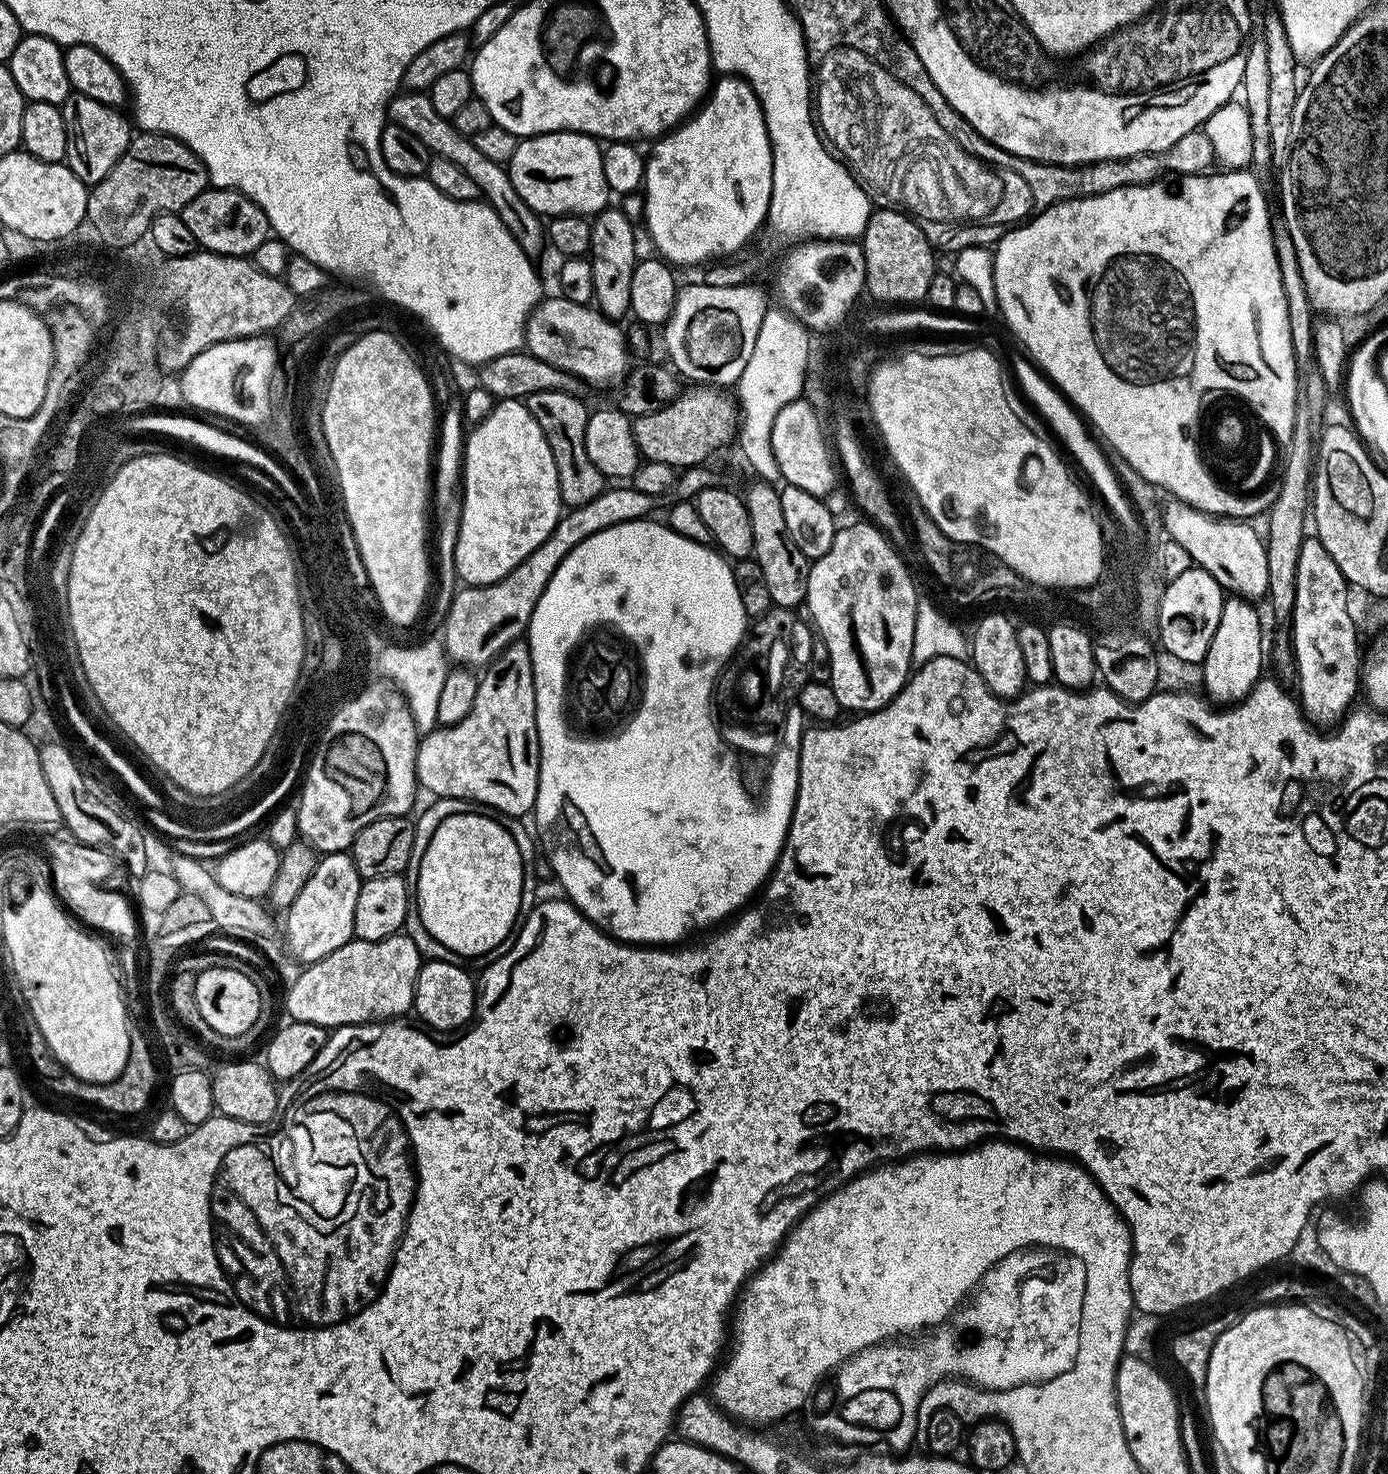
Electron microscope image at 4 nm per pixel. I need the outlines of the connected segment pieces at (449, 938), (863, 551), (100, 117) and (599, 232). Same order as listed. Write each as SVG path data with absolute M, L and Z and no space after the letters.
M465 810L446 818L446 822L434 830L430 846L426 846L426 850L418 856L420 873L416 876L416 888L414 884L414 907L420 912L422 926L426 926L426 930L434 934L442 946L446 946L446 950L454 950L454 954L461 958L484 956L492 951L495 953L495 948L513 935L521 919L520 903L524 900L526 883L522 854L507 827L499 819L488 816Z
M863 522L864 524L848 524L837 527L834 538L830 542L830 550L826 550L826 554L822 554L817 560L811 561L808 569L808 599L806 603L810 608L812 615L812 624L818 636L824 640L826 649L829 650L828 666L830 668L831 685L834 694L838 694L838 702L841 709L852 711L852 714L867 714L869 712L877 712L879 708L885 708L896 695L902 691L904 685L910 679L910 673L913 671L912 663L912 647L914 646L914 622L916 621L916 606L918 597L916 597L916 584L912 581L912 576L908 573L906 565L900 561L897 549L891 540L871 522Z
M72 92L65 98L62 111L66 122L64 160L69 170L89 186L102 182L102 178L106 178L106 174L110 174L110 170L114 170L116 163L124 157L124 151L132 141L134 128L129 117L124 117L123 111L102 102L94 102L94 98L86 98L86 94L77 92Z
M609 206L596 213L591 221L590 250L588 256L594 270L594 304L603 316L619 321L630 312L630 278L638 263L636 232L632 229L633 217L624 213L623 207Z

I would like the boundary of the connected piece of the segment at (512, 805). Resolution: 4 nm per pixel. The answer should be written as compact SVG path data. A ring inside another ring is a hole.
M524 642L511 644L483 669L479 677L478 698L462 722L449 728L440 726L428 737L419 741L416 750L416 779L419 787L424 788L436 798L451 798L471 802L477 800L485 804L493 813L504 818L524 818L535 809L538 782L540 781L540 743L536 725L536 691L532 659L528 645Z

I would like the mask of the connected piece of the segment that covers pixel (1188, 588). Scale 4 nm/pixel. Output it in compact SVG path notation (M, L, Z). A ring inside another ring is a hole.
M1193 566L1186 574L1167 581L1160 612L1159 647L1164 647L1174 659L1184 664L1203 665L1206 650L1210 650L1210 638L1214 638L1214 630L1218 630L1225 599L1226 593L1220 583L1204 568Z

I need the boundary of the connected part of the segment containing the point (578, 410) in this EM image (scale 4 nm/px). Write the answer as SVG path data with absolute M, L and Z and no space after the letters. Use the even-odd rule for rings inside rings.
M542 390L538 394L530 394L526 401L530 414L534 414L538 426L542 426L542 434L554 454L560 502L568 508L586 506L586 502L598 498L598 494L602 494L606 487L606 478L586 454L586 422L590 408L587 408L580 398L570 392Z

